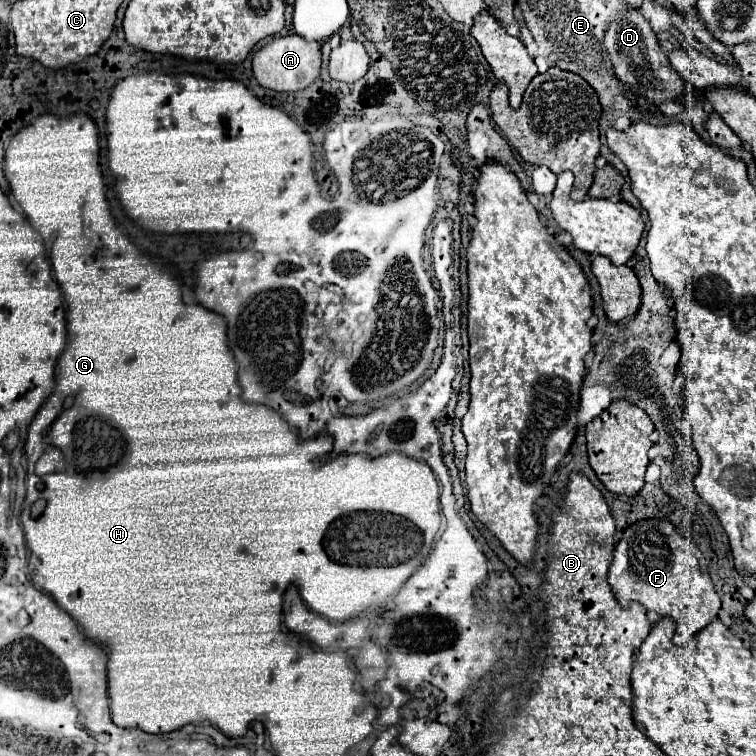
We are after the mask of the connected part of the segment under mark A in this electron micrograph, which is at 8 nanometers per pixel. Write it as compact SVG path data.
M298 34L274 38L252 56L252 72L262 88L276 92L298 92L308 88L320 74L320 42L308 42Z

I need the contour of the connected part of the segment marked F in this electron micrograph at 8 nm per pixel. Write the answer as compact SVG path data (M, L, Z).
M644 520L624 530L622 540L614 548L608 582L620 606L640 604L648 614L672 618L676 624L676 644L686 646L688 640L708 626L718 610L720 596L708 576L702 552L688 538L680 536L666 520Z

